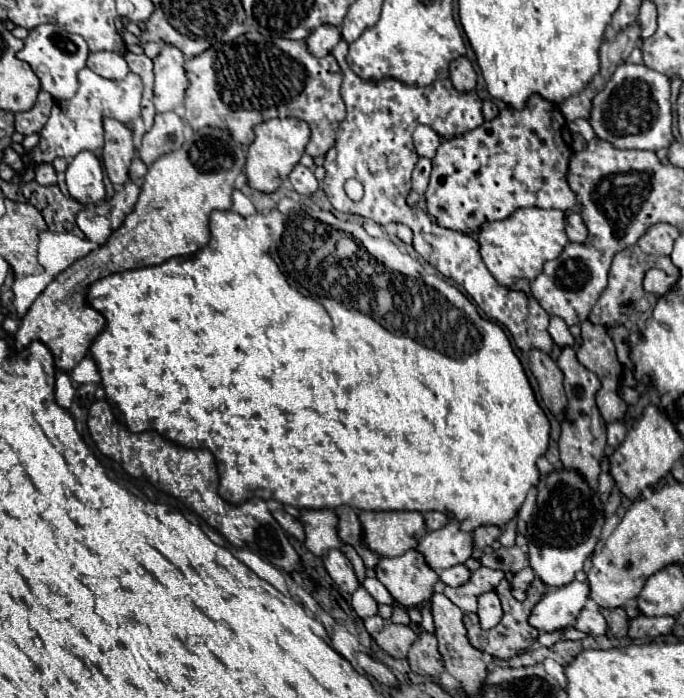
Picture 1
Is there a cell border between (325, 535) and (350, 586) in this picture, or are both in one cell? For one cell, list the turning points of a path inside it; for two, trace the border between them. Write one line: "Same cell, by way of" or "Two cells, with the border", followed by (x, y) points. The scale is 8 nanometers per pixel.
Two cells, with the border (323, 558), (328, 556), (329, 550), (340, 550), (343, 554), (345, 554), (345, 556), (353, 565), (353, 568), (357, 573), (358, 579), (361, 582)

